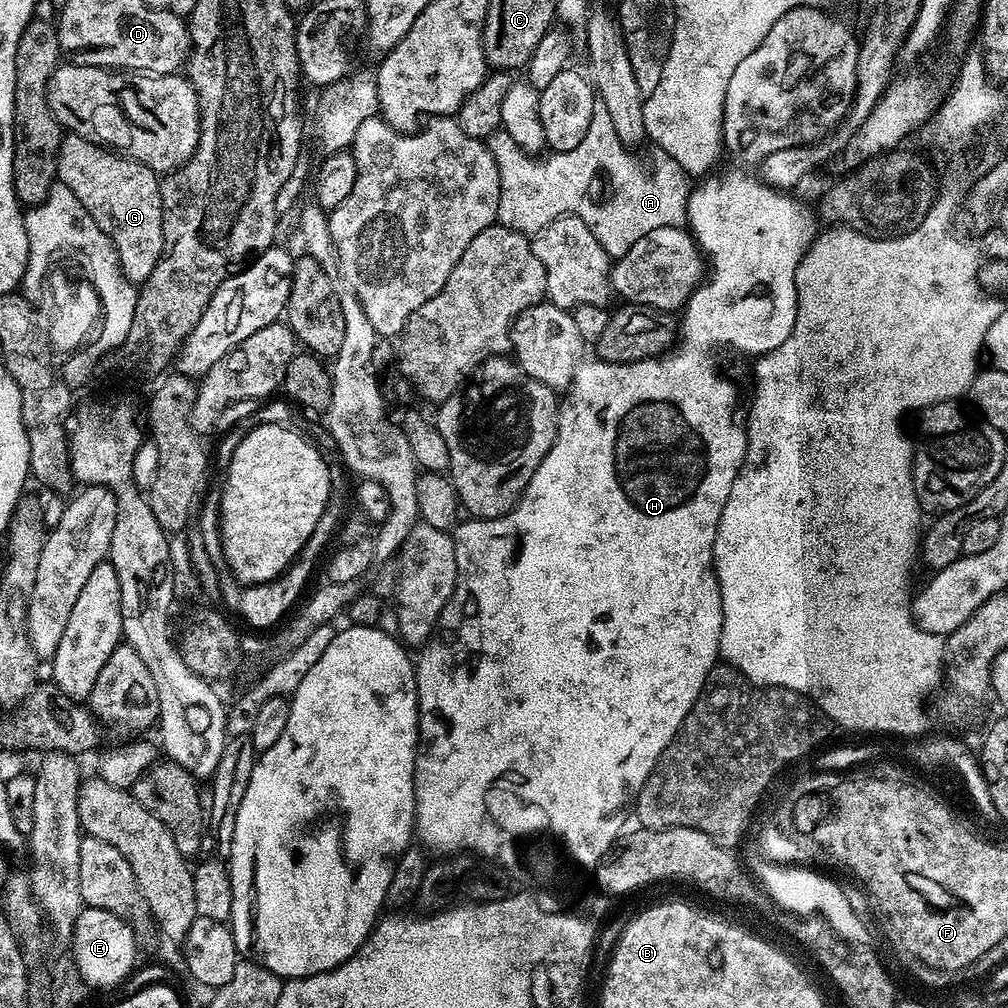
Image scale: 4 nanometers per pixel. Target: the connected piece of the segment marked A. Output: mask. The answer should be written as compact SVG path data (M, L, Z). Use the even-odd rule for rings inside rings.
M597 103L594 118L590 118L586 138L566 153L570 167L576 171L576 176L572 176L572 192L568 192L568 180L560 176L566 166L563 159L540 160L544 158L522 151L518 142L502 130L493 132L486 143L498 166L500 179L497 221L529 238L559 216L569 216L568 208L576 208L576 216L590 226L594 238L602 242L609 258L619 258L638 242L638 238L650 234L650 230L679 228L688 219L688 173L670 158L670 154L666 154L666 150L658 147L651 149L652 161L648 168L644 168L643 162L632 153L635 151L614 134L610 114L606 114L606 106L602 103ZM599 172L604 172L608 179L608 197L601 204L592 197L592 183Z

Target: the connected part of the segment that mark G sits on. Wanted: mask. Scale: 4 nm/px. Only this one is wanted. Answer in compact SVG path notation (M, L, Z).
M65 135L56 155L56 180L74 190L74 198L98 222L98 226L116 247L120 269L137 286L158 266L162 254L162 198L160 180L144 164L95 144L81 136Z

